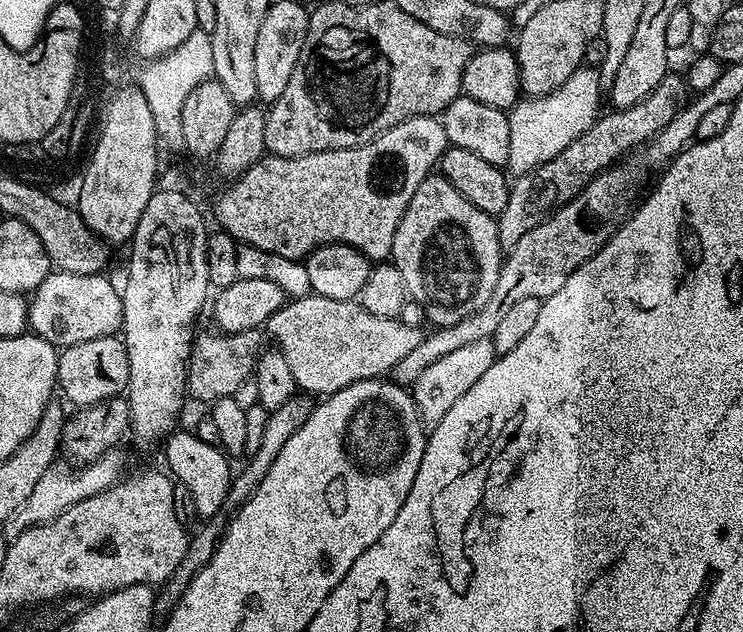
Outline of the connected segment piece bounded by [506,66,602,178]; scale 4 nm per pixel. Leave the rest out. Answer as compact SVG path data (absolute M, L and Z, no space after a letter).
M582 66L578 70L574 70L574 74L570 78L566 78L566 82L562 82L562 86L558 86L558 90L554 90L545 96L521 98L512 105L508 112L508 121L510 122L510 158L506 168L513 177L517 178L526 175L526 173L536 167L540 167L543 163L557 157L576 138L581 138L584 132L589 131L597 117L601 115L600 97L602 97L602 91L599 86L599 74L595 67L588 67Z

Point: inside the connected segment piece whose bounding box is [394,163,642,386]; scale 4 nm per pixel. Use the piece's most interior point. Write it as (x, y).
(540, 262)

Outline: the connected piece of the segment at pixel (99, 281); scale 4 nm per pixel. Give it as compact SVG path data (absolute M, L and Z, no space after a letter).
M59 270L49 272L28 300L28 328L57 350L69 348L78 342L90 342L90 338L117 335L124 322L124 298L121 289L117 285L115 288L106 277L104 274L70 274Z

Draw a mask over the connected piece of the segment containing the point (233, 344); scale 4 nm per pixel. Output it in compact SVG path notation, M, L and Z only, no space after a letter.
M201 331L192 341L190 358L188 359L188 390L187 395L196 400L211 402L227 396L234 396L235 391L254 376L256 361L260 359L259 331L250 332L212 332Z

